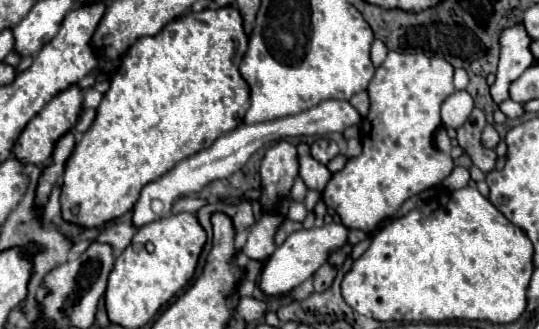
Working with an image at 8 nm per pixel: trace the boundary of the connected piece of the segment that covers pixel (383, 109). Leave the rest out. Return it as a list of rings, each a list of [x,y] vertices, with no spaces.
[[[390,51],[386,61],[376,69],[374,79],[368,85],[370,93],[370,113],[360,121],[360,141],[362,155],[348,159],[346,167],[332,175],[322,199],[332,207],[348,229],[360,229],[364,233],[372,231],[382,219],[396,213],[396,209],[412,195],[438,185],[454,169],[450,155],[442,153],[434,142],[438,127],[443,127],[440,103],[452,95],[456,89],[452,85],[454,69],[442,57],[426,57],[422,53],[394,53]]]

